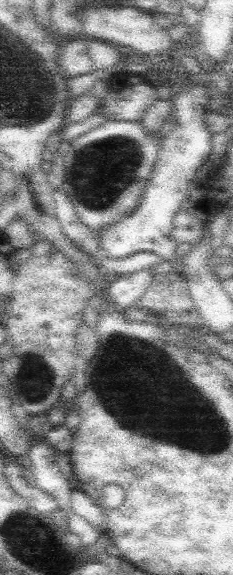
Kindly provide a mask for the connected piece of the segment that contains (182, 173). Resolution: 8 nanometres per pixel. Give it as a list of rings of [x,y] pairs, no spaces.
[[[186,74],[186,77],[187,85],[173,97],[176,125],[162,139],[155,166],[139,207],[131,216],[125,217],[109,228],[103,228],[101,234],[98,234],[100,249],[111,260],[121,260],[139,253],[158,255],[162,260],[172,264],[179,259],[178,242],[173,238],[173,220],[185,199],[189,197],[191,182],[197,176],[197,170],[209,160],[214,134],[205,123],[204,106],[210,103],[209,89],[194,81],[192,75]]]

